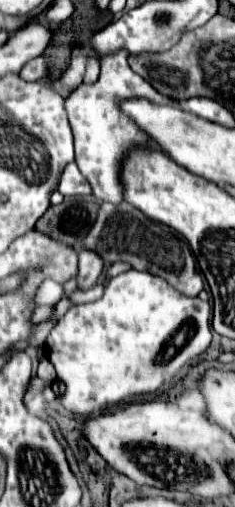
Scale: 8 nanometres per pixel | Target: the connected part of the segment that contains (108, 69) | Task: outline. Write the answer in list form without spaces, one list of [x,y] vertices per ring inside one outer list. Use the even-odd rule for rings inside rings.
[[[120,49],[118,53],[108,53],[106,57],[102,57],[100,77],[96,79],[96,83],[92,83],[92,85],[82,83],[76,91],[72,91],[64,99],[68,121],[70,121],[72,131],[74,131],[76,163],[80,165],[82,175],[92,185],[94,197],[108,201],[108,203],[120,203],[122,201],[122,185],[118,181],[118,165],[122,161],[122,155],[130,149],[130,145],[140,143],[140,145],[158,149],[158,145],[154,145],[146,137],[146,133],[142,133],[134,125],[134,121],[118,109],[118,101],[122,101],[126,97],[134,97],[134,95],[148,97],[150,101],[156,101],[160,105],[172,103],[170,97],[160,95],[154,87],[150,87],[142,77],[138,77],[130,69],[128,53],[126,53],[126,49]]]

